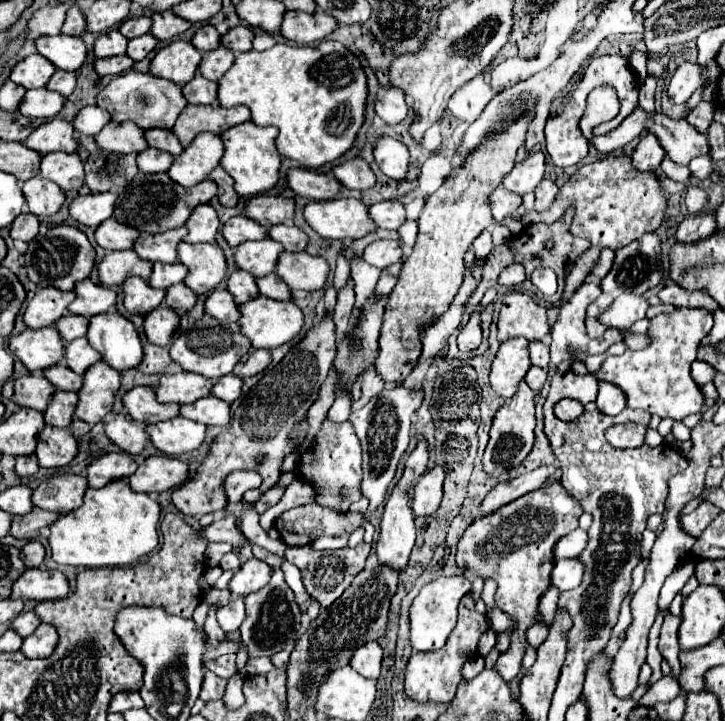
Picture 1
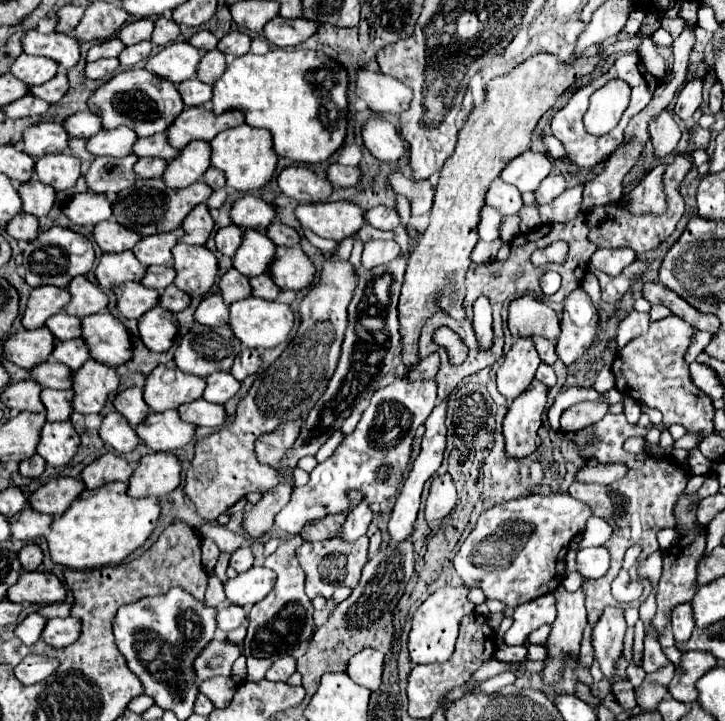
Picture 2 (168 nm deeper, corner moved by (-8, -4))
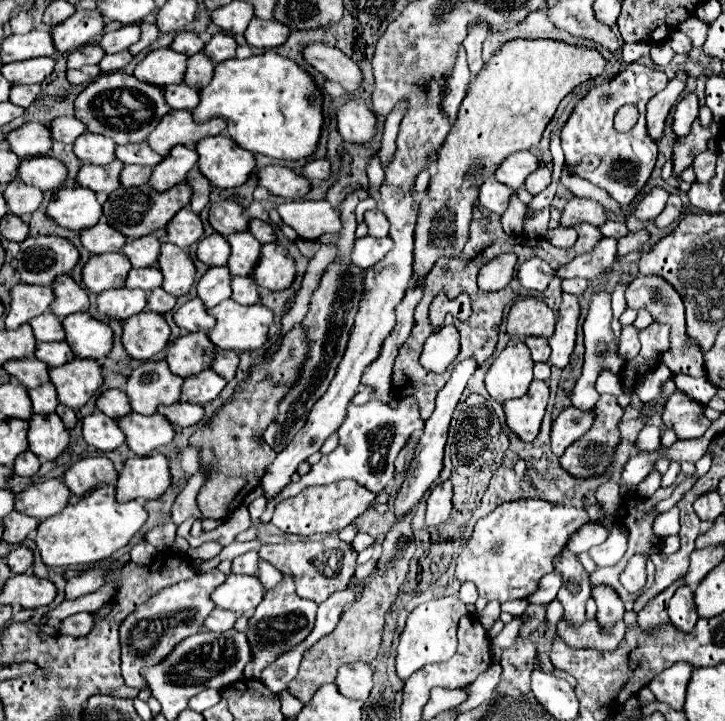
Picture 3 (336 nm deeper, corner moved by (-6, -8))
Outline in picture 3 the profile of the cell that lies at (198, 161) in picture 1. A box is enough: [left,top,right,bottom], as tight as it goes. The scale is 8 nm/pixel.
[150,146,198,192]

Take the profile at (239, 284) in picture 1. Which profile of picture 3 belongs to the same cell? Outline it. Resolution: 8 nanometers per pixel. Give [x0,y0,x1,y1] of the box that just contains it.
[198,266,232,308]

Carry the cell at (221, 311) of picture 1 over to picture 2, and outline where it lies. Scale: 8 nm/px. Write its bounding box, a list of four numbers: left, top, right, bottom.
[194,294,228,326]

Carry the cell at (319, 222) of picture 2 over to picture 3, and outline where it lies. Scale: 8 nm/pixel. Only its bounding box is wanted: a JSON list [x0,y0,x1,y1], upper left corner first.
[278,200,340,240]

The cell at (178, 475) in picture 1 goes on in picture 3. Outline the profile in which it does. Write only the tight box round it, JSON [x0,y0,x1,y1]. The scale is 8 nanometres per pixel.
[116,454,172,502]

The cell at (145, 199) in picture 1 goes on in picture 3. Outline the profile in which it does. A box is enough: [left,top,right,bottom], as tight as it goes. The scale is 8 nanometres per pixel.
[104,184,192,238]

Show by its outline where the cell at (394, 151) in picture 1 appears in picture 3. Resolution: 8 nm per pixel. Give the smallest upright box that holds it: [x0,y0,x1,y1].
[338,100,376,144]

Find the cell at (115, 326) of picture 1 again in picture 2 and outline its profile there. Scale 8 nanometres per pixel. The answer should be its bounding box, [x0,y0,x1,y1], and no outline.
[80,312,130,366]

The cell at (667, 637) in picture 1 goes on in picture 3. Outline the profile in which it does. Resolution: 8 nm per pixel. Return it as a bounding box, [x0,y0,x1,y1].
[668,586,698,632]

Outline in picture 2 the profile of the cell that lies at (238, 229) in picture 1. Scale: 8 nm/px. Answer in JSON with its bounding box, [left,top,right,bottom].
[214,224,242,256]

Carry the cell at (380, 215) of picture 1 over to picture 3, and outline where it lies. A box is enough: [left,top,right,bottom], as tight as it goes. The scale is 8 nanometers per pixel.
[364,208,390,238]

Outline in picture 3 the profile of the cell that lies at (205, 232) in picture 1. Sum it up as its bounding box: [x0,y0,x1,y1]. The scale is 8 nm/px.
[162,206,204,250]

